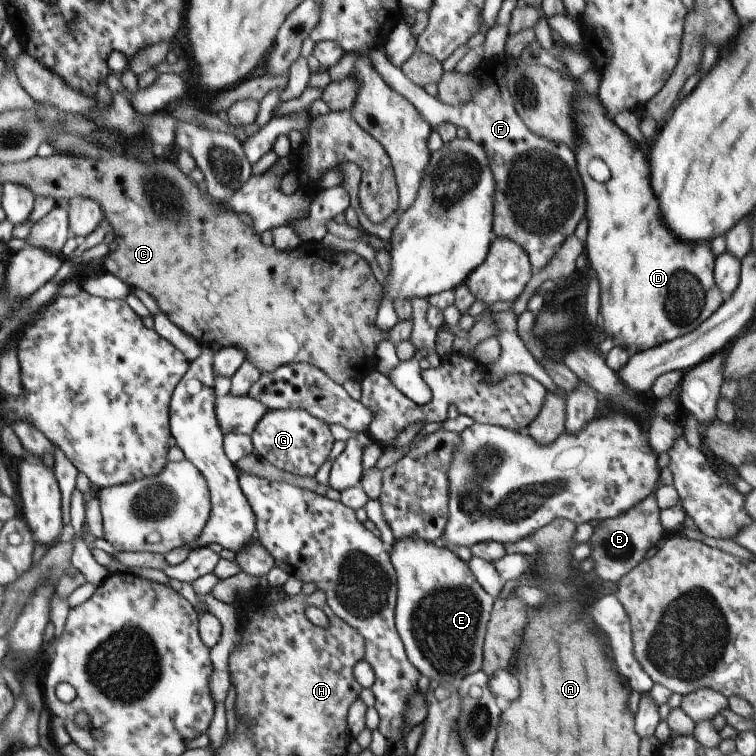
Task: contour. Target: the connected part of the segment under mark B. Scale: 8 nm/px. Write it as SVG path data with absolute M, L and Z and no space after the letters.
M653 492L626 513L593 523L593 534L589 538L589 544L591 544L591 558L595 562L595 574L599 580L617 582L643 559L649 548L659 545L663 530L659 522L659 511Z

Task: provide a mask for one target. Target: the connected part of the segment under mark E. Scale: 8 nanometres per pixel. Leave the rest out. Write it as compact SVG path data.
M403 537L393 541L388 555L396 574L394 625L407 660L429 681L457 684L464 676L479 671L484 632L495 598L481 588L466 563L445 546L437 547L431 541Z

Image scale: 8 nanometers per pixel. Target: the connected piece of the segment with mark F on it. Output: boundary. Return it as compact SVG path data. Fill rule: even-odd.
M381 46L369 49L368 59L383 82L411 102L432 130L441 122L451 122L456 127L465 128L467 137L484 148L495 183L492 196L493 236L519 243L527 253L532 272L541 270L559 250L565 237L573 235L585 210L585 196L575 168L574 152L562 142L549 142L533 134L515 112L503 83L496 84L495 94L478 91L465 104L452 107L413 84L387 60Z

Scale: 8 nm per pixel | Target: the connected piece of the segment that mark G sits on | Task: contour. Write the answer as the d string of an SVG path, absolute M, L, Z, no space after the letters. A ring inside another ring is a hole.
M299 408L267 409L248 437L257 456L269 461L279 470L299 476L313 476L328 458L334 442L329 427L324 422Z

